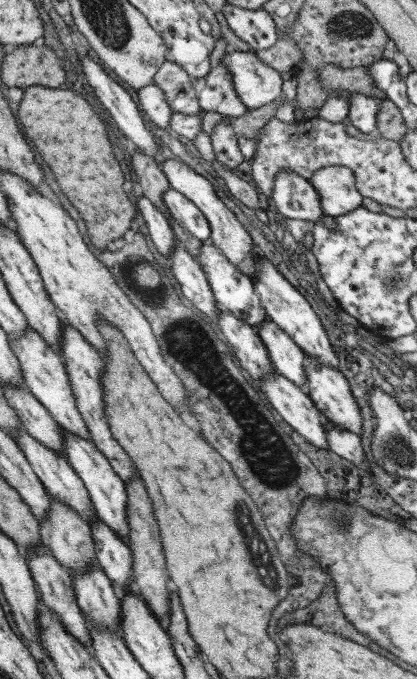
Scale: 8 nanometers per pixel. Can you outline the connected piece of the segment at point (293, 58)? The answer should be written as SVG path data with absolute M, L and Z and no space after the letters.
M290 38L278 40L274 47L256 52L256 56L263 64L281 73L302 65L302 52L296 48L294 40Z

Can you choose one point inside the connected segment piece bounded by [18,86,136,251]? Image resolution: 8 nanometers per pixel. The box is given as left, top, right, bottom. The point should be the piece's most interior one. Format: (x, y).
(68, 133)

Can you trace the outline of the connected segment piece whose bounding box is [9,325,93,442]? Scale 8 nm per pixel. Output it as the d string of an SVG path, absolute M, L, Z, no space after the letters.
M30 325L27 326L21 337L10 340L9 346L19 360L26 388L40 401L40 404L44 405L44 408L48 409L53 419L66 430L93 442L86 423L76 406L76 399L72 394L68 373L61 356L54 349L51 349L41 334Z

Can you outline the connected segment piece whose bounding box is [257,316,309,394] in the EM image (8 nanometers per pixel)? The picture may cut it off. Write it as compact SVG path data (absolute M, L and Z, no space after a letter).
M270 317L257 328L257 334L270 353L274 370L291 380L306 394L309 391L305 375L308 356Z

